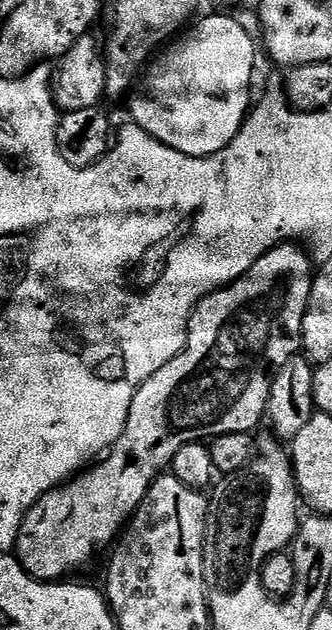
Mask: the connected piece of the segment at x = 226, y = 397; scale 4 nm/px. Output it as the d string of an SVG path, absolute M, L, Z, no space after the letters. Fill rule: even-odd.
M283 243L278 245L275 249L270 249L263 257L256 259L256 263L252 263L252 267L244 276L236 278L232 284L224 286L223 289L217 289L216 292L210 293L203 301L200 301L197 307L194 308L194 314L190 316L190 335L186 339L186 350L180 355L176 355L176 359L172 359L172 363L164 363L164 367L160 367L160 371L156 371L156 375L152 375L152 379L145 381L136 391L136 395L132 399L128 423L124 427L120 439L109 450L108 456L105 458L107 461L104 462L103 465L95 464L93 466L95 469L92 470L87 477L79 476L69 483L59 485L58 488L52 490L52 492L45 493L41 499L27 511L24 523L18 532L16 556L18 562L22 564L35 579L38 581L53 581L55 583L61 582L63 579L69 578L66 577L69 573L76 572L81 565L86 565L93 559L94 548L102 549L110 540L113 542L115 538L125 530L130 518L133 517L134 512L140 507L140 503L148 495L148 491L152 487L154 480L163 476L163 474L173 466L174 456L176 455L176 451L180 451L180 447L184 447L191 443L202 443L207 439L223 437L229 433L253 434L255 432L254 428L256 428L261 421L263 424L264 418L268 413L270 392L272 391L274 376L280 371L280 367L284 367L284 363L288 363L293 357L299 356L302 348L304 311L308 307L308 295L312 291L316 265L312 260L311 254L307 252L305 248L302 250L300 246L301 244L298 243Z

